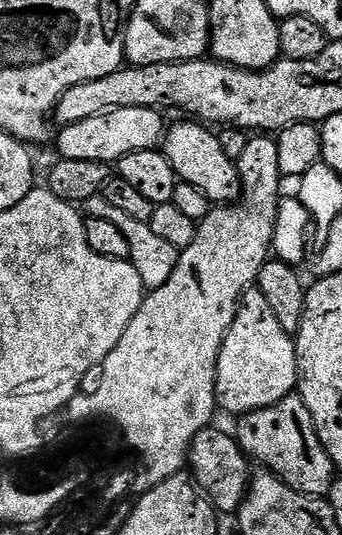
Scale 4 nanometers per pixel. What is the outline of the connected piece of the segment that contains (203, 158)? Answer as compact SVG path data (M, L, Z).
M181 120L185 121L178 125L170 124L163 138L163 152L171 167L175 167L178 178L198 189L214 206L224 207L236 202L241 196L241 177L237 174L236 161L223 155L220 136L196 120Z

